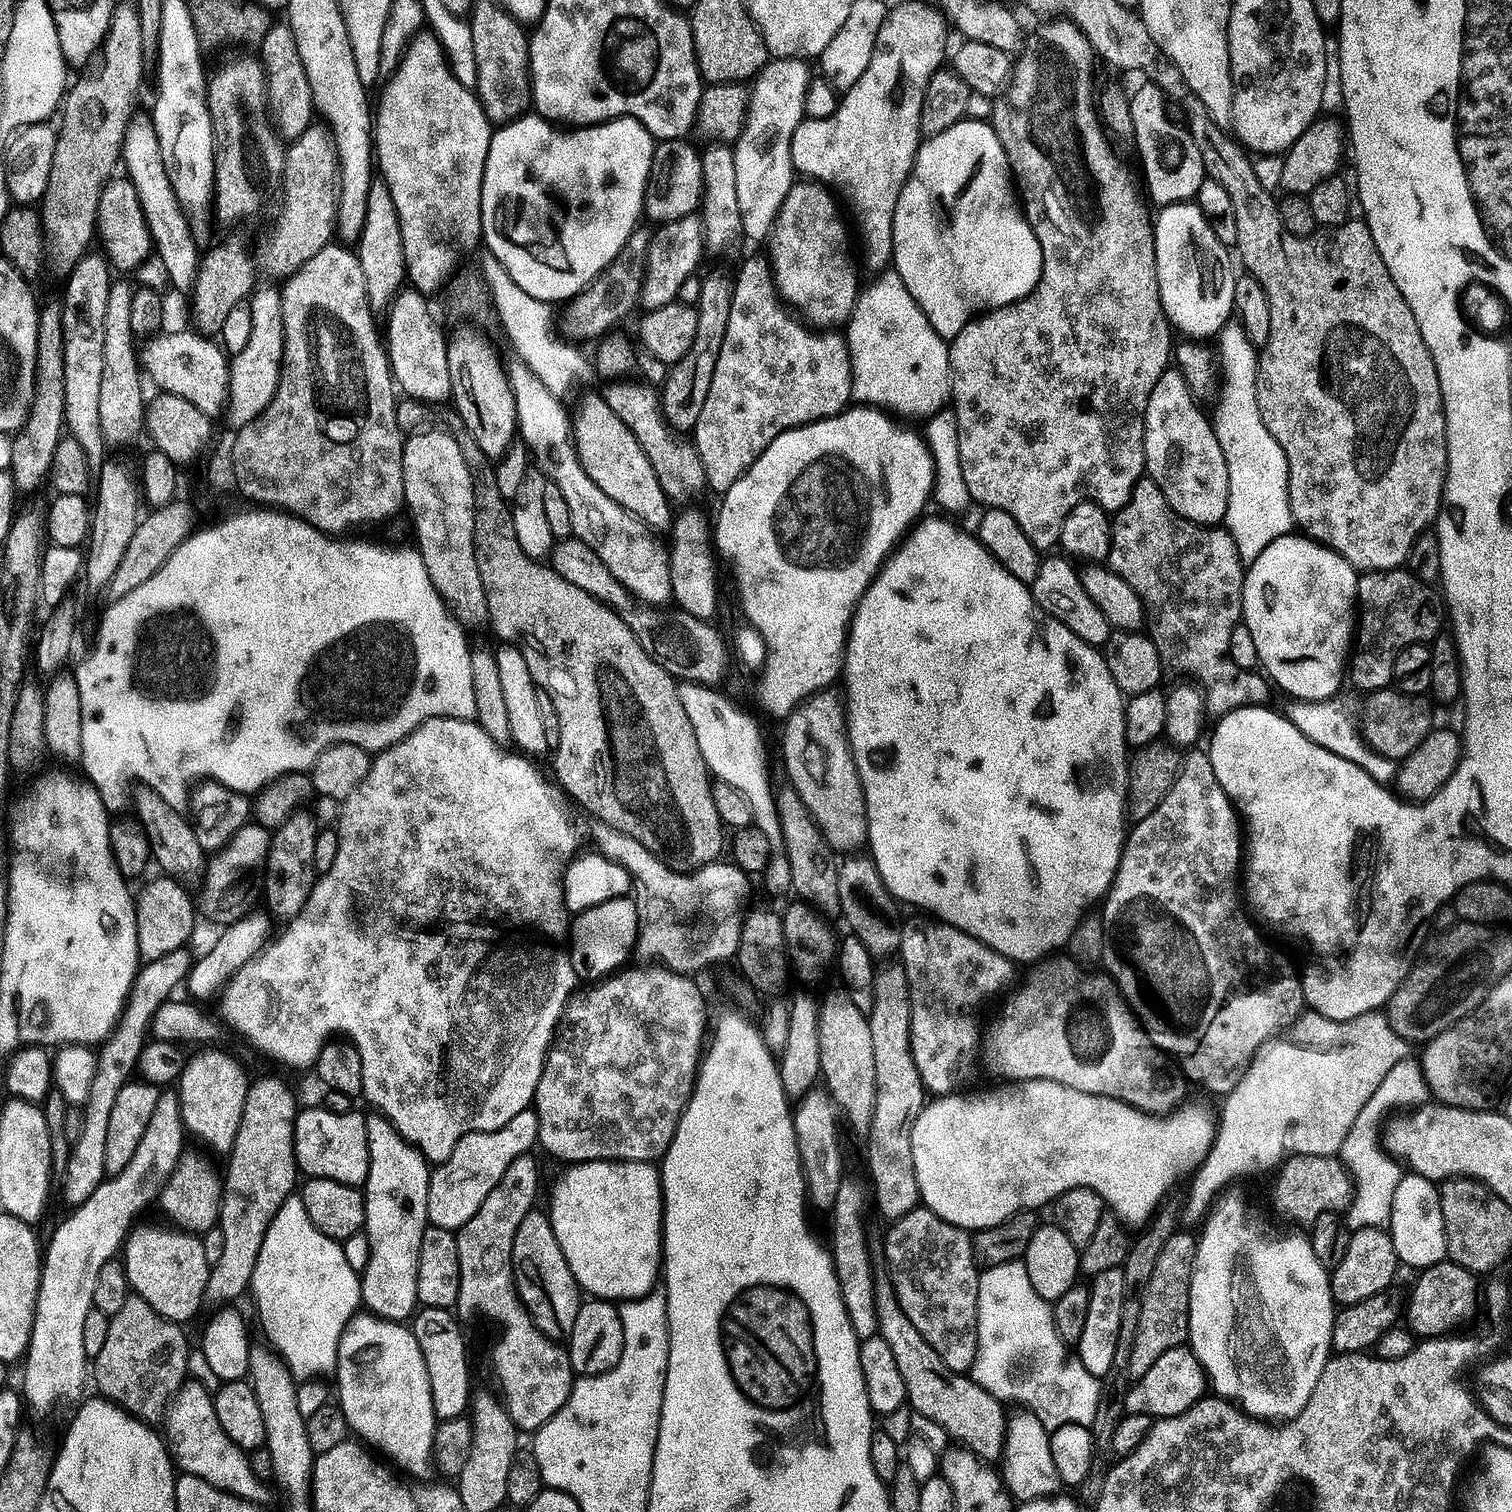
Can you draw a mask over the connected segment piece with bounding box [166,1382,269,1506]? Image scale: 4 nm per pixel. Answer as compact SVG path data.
M185 1383L166 1413L166 1425L168 1424L166 1443L170 1449L175 1467L183 1475L202 1478L202 1482L210 1482L210 1486L214 1486L223 1492L229 1492L231 1496L249 1500L251 1504L267 1505L269 1485L265 1481L259 1480L254 1474L254 1470L250 1470L249 1453L242 1451L228 1437L226 1430L222 1430L222 1422L218 1422L218 1410L216 1409L213 1393L211 1391L208 1393L200 1384L192 1383Z

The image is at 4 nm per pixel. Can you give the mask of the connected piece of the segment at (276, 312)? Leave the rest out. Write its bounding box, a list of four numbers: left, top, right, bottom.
[226,287,284,430]

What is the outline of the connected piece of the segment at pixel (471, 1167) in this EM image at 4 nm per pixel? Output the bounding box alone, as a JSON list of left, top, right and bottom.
[428,1111,540,1232]

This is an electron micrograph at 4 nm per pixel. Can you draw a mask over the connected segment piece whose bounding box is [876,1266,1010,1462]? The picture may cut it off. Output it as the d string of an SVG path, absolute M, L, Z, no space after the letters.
M884 1266L876 1269L876 1301L878 1302L878 1322L880 1323L879 1336L890 1345L890 1351L894 1353L894 1358L898 1362L898 1371L902 1373L902 1378L906 1381L910 1408L913 1408L918 1415L933 1420L938 1427L945 1428L956 1439L953 1441L959 1442L968 1451L979 1456L981 1460L985 1462L999 1461L1004 1454L1004 1439L1008 1437L1010 1419L1009 1413L1004 1413L1005 1405L986 1390L982 1390L982 1386L978 1386L976 1381L967 1375L949 1370L946 1362L942 1362L942 1358L938 1358L934 1346L930 1346L930 1342L926 1342L926 1338L922 1338L922 1334L918 1334L918 1330L910 1322L910 1318L906 1318L896 1297L892 1276Z

